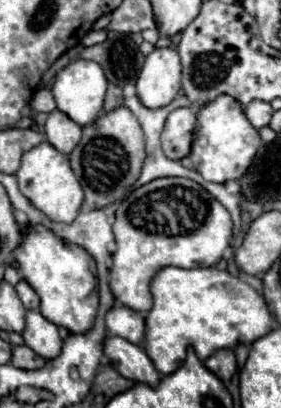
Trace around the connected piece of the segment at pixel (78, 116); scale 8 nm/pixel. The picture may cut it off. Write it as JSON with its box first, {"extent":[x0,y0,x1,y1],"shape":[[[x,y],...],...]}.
{"extent":[51,58,107,126],"shape":[[[77,58],[77,60],[69,62],[65,68],[61,68],[57,72],[53,88],[51,88],[55,102],[57,102],[57,108],[61,112],[65,112],[71,120],[75,120],[79,126],[87,126],[87,124],[97,120],[97,116],[103,108],[105,90],[107,90],[107,78],[105,78],[101,66],[97,62],[83,60],[83,58]]]}

